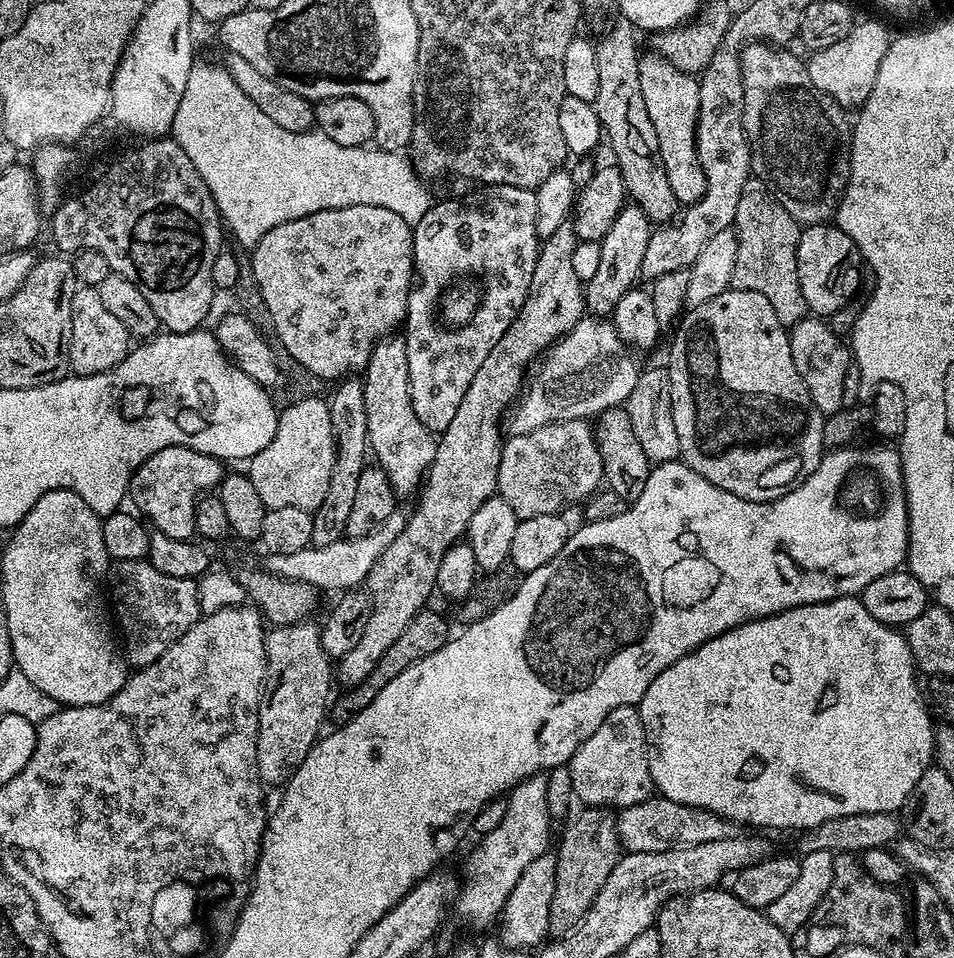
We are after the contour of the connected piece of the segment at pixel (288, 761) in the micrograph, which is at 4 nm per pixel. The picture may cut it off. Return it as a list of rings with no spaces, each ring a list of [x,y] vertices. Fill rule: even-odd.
[[[312,622],[299,624],[282,624],[273,627],[264,637],[266,654],[268,655],[268,674],[266,680],[266,695],[260,706],[260,721],[258,722],[258,774],[260,783],[265,786],[277,784],[283,786],[294,774],[294,770],[306,758],[322,735],[320,727],[324,724],[324,716],[330,712],[330,697],[333,695],[334,664],[322,650],[320,629]]]

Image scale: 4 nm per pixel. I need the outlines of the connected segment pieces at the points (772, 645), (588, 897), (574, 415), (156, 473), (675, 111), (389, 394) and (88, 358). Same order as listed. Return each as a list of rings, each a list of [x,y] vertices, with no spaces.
[[[856,596],[798,606],[761,620],[748,620],[698,646],[693,652],[687,652],[678,658],[678,662],[674,662],[674,666],[666,666],[666,670],[662,670],[662,674],[650,682],[638,707],[648,743],[652,787],[659,795],[670,798],[670,802],[682,802],[682,806],[710,810],[737,826],[749,824],[752,830],[807,830],[830,819],[845,818],[846,815],[899,813],[914,786],[918,786],[918,778],[922,778],[922,774],[933,763],[936,750],[937,725],[932,724],[932,716],[928,713],[930,704],[921,685],[920,688],[916,685],[916,676],[918,669],[903,631],[899,627],[875,620]]]
[[[584,806],[579,810],[581,812],[569,822],[568,829],[560,836],[560,849],[555,849],[554,852],[556,881],[554,899],[550,902],[548,931],[556,938],[568,935],[582,922],[594,898],[598,898],[598,890],[606,886],[606,878],[610,878],[610,870],[614,870],[622,855],[619,839],[604,840],[605,809]]]
[[[585,315],[572,332],[557,340],[539,357],[518,399],[511,405],[512,417],[509,420],[507,417],[507,431],[514,436],[530,434],[530,430],[536,430],[538,426],[588,420],[611,408],[627,405],[630,390],[634,390],[634,382],[638,382],[642,371],[636,356],[615,326],[601,317]]]
[[[166,446],[158,454],[150,454],[132,476],[128,487],[135,511],[155,531],[170,538],[192,540],[197,535],[195,526],[196,504],[202,496],[211,493],[226,475],[225,465],[210,454],[202,454],[196,448]]]
[[[644,54],[638,64],[638,86],[642,90],[642,102],[646,102],[646,114],[650,114],[650,122],[654,122],[654,134],[658,134],[658,150],[662,154],[662,166],[666,166],[666,178],[670,178],[674,198],[681,206],[698,202],[706,190],[706,178],[696,149],[696,123],[700,117],[699,79],[693,73],[678,70],[678,66],[666,62],[661,56]]]
[[[389,334],[378,340],[362,373],[366,402],[366,430],[371,455],[386,474],[397,497],[404,498],[421,487],[436,453],[437,437],[414,414],[410,402],[410,374],[403,335]]]
[[[77,287],[74,302],[70,306],[70,318],[72,325],[68,367],[75,375],[86,377],[90,374],[102,374],[123,364],[130,351],[130,333],[103,304],[99,287]]]

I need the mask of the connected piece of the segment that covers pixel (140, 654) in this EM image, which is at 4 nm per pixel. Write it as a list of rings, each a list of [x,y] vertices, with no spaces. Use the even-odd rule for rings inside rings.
[[[147,559],[115,561],[109,567],[106,588],[122,637],[122,652],[133,669],[158,662],[158,658],[162,658],[162,654],[166,654],[166,650],[170,650],[170,646],[174,646],[174,642],[178,642],[182,634],[202,618],[197,581],[170,578],[170,574],[162,574],[162,570],[154,570]]]

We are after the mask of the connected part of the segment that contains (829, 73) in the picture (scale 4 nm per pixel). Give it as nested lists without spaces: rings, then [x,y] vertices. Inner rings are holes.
[[[861,19],[834,46],[826,46],[826,50],[818,50],[807,57],[806,63],[810,82],[822,90],[834,102],[838,102],[845,110],[859,109],[866,102],[870,90],[874,90],[874,82],[878,78],[878,66],[882,66],[882,58],[886,58],[886,50],[890,43],[890,35],[876,20]]]

